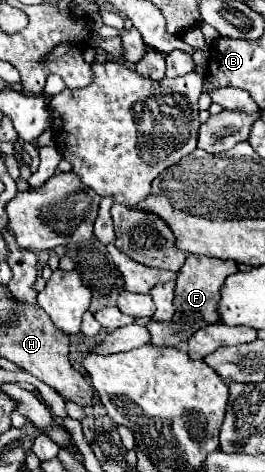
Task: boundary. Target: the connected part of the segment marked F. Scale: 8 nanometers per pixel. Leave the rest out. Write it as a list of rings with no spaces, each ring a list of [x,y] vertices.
[[[187,256],[183,268],[177,272],[177,288],[175,288],[175,314],[169,322],[149,320],[147,330],[151,334],[153,346],[181,346],[185,344],[197,330],[215,324],[217,318],[217,300],[221,286],[229,274],[237,272],[237,264],[233,260],[219,260],[211,256]]]

